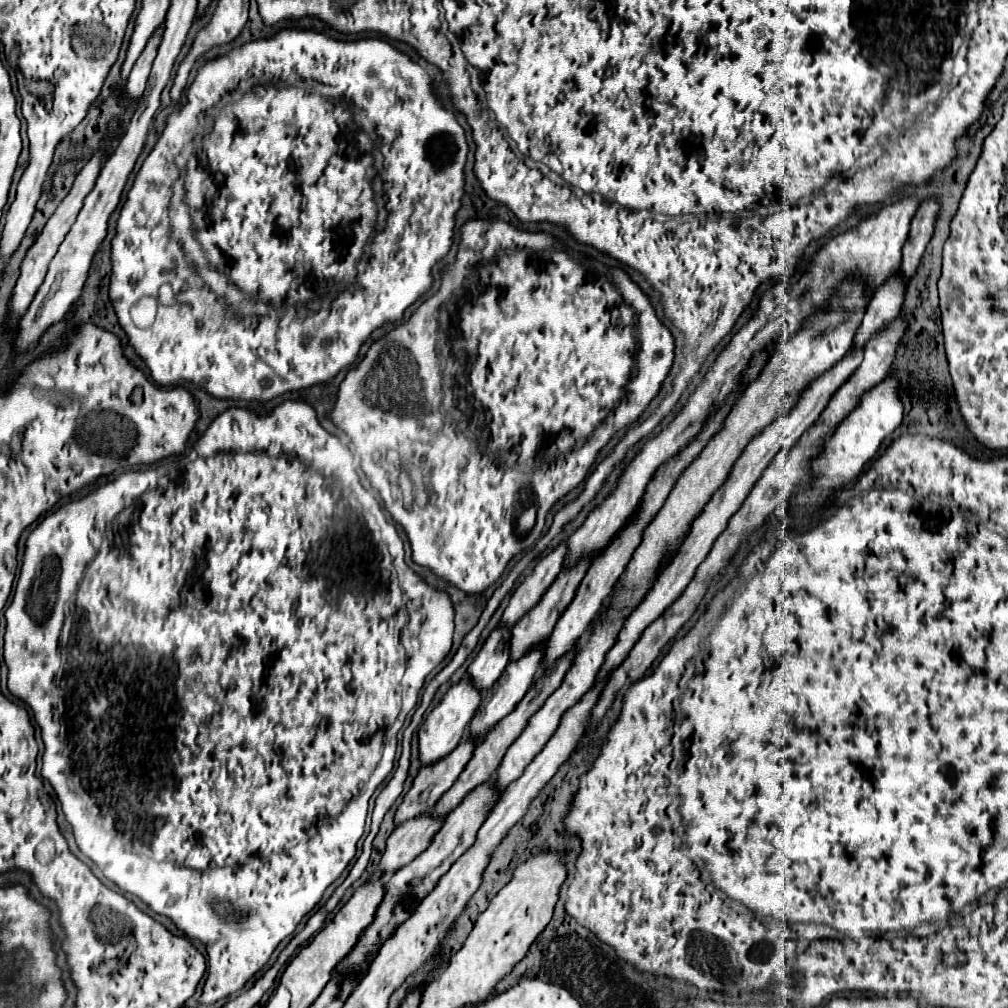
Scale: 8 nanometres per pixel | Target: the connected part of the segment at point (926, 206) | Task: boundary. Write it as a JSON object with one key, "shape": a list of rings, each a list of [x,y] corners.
{"shape":[[[925,201],[919,205],[919,209],[911,221],[911,231],[903,245],[903,259],[901,259],[901,267],[899,267],[899,273],[905,281],[909,281],[917,271],[921,255],[931,239],[937,211],[939,211],[939,205],[935,201]]]}

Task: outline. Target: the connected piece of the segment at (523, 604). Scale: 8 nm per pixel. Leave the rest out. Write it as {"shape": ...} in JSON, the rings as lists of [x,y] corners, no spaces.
{"shape":[[[563,543],[563,545],[559,545],[555,551],[551,551],[547,557],[543,557],[535,565],[533,573],[513,591],[511,601],[505,607],[499,625],[513,627],[527,611],[531,611],[535,607],[535,603],[539,603],[539,599],[543,597],[543,593],[547,591],[547,587],[559,575],[565,553],[567,553],[567,547]]]}

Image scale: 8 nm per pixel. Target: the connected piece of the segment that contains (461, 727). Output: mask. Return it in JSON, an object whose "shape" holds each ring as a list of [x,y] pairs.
{"shape":[[[467,677],[459,683],[455,683],[447,691],[443,701],[429,713],[425,723],[419,727],[419,763],[421,763],[421,767],[427,767],[427,765],[433,765],[433,763],[441,761],[465,737],[467,723],[471,721],[471,715],[475,715],[475,707],[479,707],[479,703],[481,703],[481,695],[475,693],[473,689],[475,687],[471,687]]]}

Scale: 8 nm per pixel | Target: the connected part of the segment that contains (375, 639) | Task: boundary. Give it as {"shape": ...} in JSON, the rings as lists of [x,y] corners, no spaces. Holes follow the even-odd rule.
{"shape":[[[287,399],[275,405],[273,411],[265,413],[265,417],[253,413],[251,409],[231,407],[211,423],[191,453],[177,463],[165,463],[147,471],[123,473],[113,483],[99,487],[79,501],[65,503],[55,513],[47,515],[27,539],[15,597],[5,611],[7,631],[3,659],[9,669],[7,687],[35,713],[45,745],[41,773],[61,801],[63,813],[73,827],[77,847],[121,891],[137,897],[143,895],[143,901],[155,913],[169,917],[183,933],[205,945],[209,967],[207,981],[199,997],[201,1005],[213,1005],[219,999],[243,989],[247,979],[261,971],[275,947],[295,931],[299,921],[321,901],[325,889],[345,871],[365,829],[365,805],[369,803],[371,795],[361,793],[365,785],[367,789],[371,787],[375,791],[375,787],[386,778],[383,775],[388,776],[394,769],[398,732],[407,714],[416,707],[427,675],[451,651],[453,607],[447,593],[431,589],[415,571],[407,567],[401,539],[391,543],[391,555],[387,555],[387,543],[383,543],[383,531],[379,531],[375,517],[363,515],[367,507],[363,507],[363,503],[359,503],[359,499],[355,499],[347,487],[361,487],[353,467],[353,455],[337,437],[327,433],[317,423],[315,409],[311,405]],[[215,447],[235,449],[217,451]],[[276,506],[277,515],[271,511]],[[55,715],[61,725],[63,741],[59,739],[59,727],[55,727]]]}

